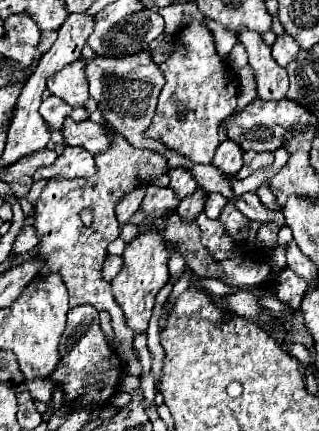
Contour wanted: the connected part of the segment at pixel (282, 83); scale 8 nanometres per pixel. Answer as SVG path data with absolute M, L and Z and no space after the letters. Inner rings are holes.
M247 27L239 29L239 41L245 45L249 53L249 65L255 69L259 99L263 101L283 99L289 87L289 79L287 71L279 67L271 57L271 47L261 39L259 33Z

